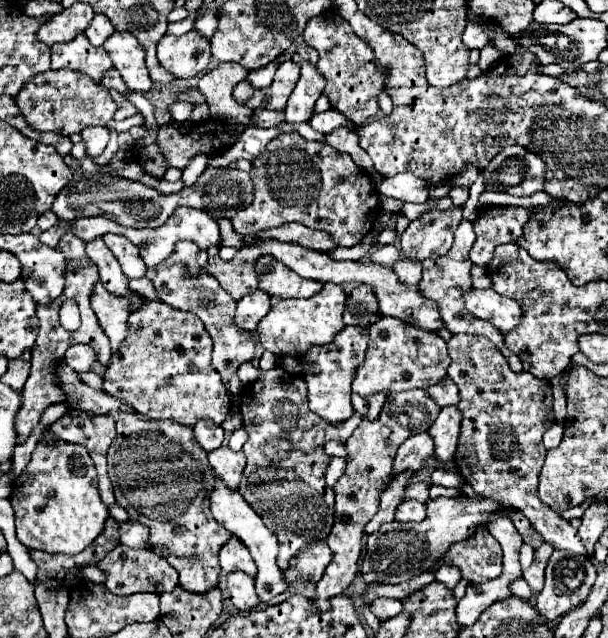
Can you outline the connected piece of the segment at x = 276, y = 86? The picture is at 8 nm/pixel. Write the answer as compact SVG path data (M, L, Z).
M292 60L282 62L276 70L274 82L268 88L254 90L254 96L250 98L250 102L246 102L246 106L250 106L252 110L262 110L262 108L284 110L286 100L298 82L298 74L300 74L298 64L294 64Z

